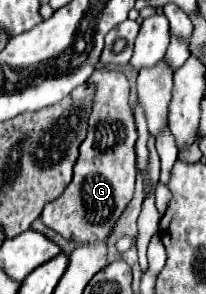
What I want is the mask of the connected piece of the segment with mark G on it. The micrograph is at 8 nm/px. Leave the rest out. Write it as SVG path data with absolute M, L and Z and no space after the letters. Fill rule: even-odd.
M96 69L86 85L96 87L96 93L88 123L88 135L80 145L72 183L42 211L42 223L48 229L56 231L66 241L76 243L96 243L110 237L132 199L136 179L134 143L138 139L138 133L132 111L128 107L130 85L124 73L116 69Z

